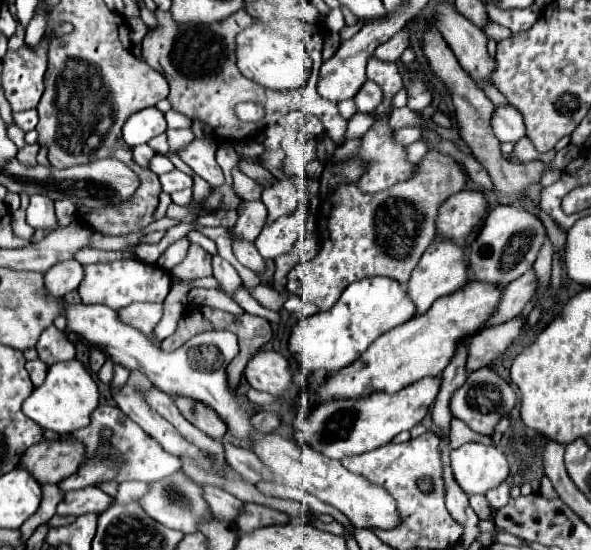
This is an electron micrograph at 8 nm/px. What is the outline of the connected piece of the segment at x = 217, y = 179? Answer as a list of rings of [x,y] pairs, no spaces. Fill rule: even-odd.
[[[195,138],[189,142],[185,148],[179,150],[179,158],[195,170],[203,180],[209,182],[211,188],[223,186],[223,170],[215,162],[215,152],[217,152],[217,142],[215,138]]]

